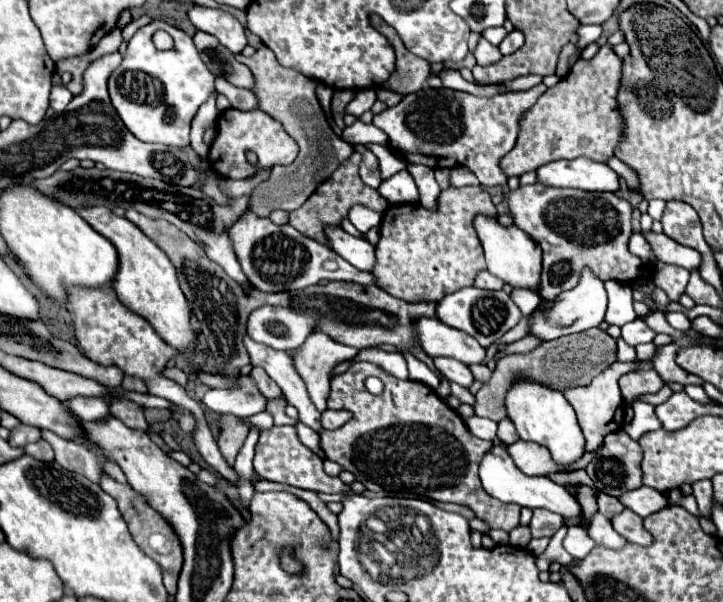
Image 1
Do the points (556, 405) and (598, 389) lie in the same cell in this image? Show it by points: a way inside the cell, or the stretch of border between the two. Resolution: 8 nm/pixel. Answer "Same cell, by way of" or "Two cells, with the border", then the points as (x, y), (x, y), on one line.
Two cells, with the border (563, 392), (564, 397), (575, 409), (578, 423), (584, 432), (586, 453)

